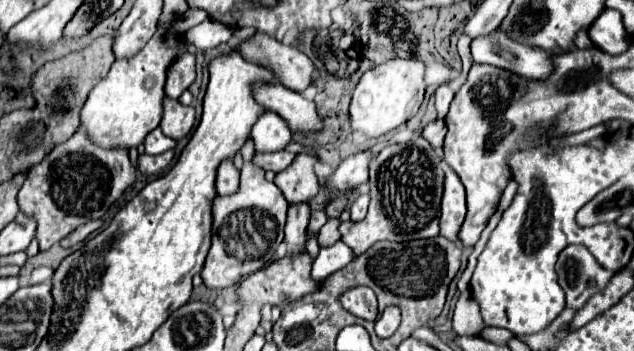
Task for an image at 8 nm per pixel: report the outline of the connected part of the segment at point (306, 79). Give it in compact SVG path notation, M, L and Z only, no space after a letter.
M256 32L252 38L240 42L238 46L240 46L240 54L246 60L266 64L266 68L272 70L286 88L304 92L312 86L316 66L302 52L284 46L262 32Z

